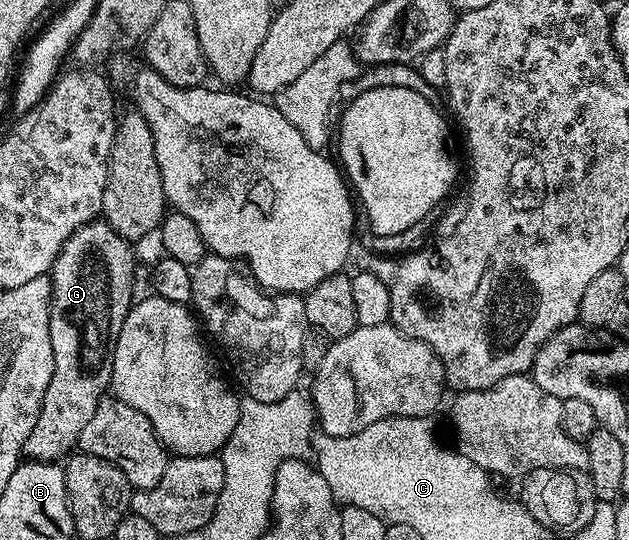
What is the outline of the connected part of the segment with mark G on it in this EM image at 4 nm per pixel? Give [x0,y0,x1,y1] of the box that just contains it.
[24,221,135,460]

